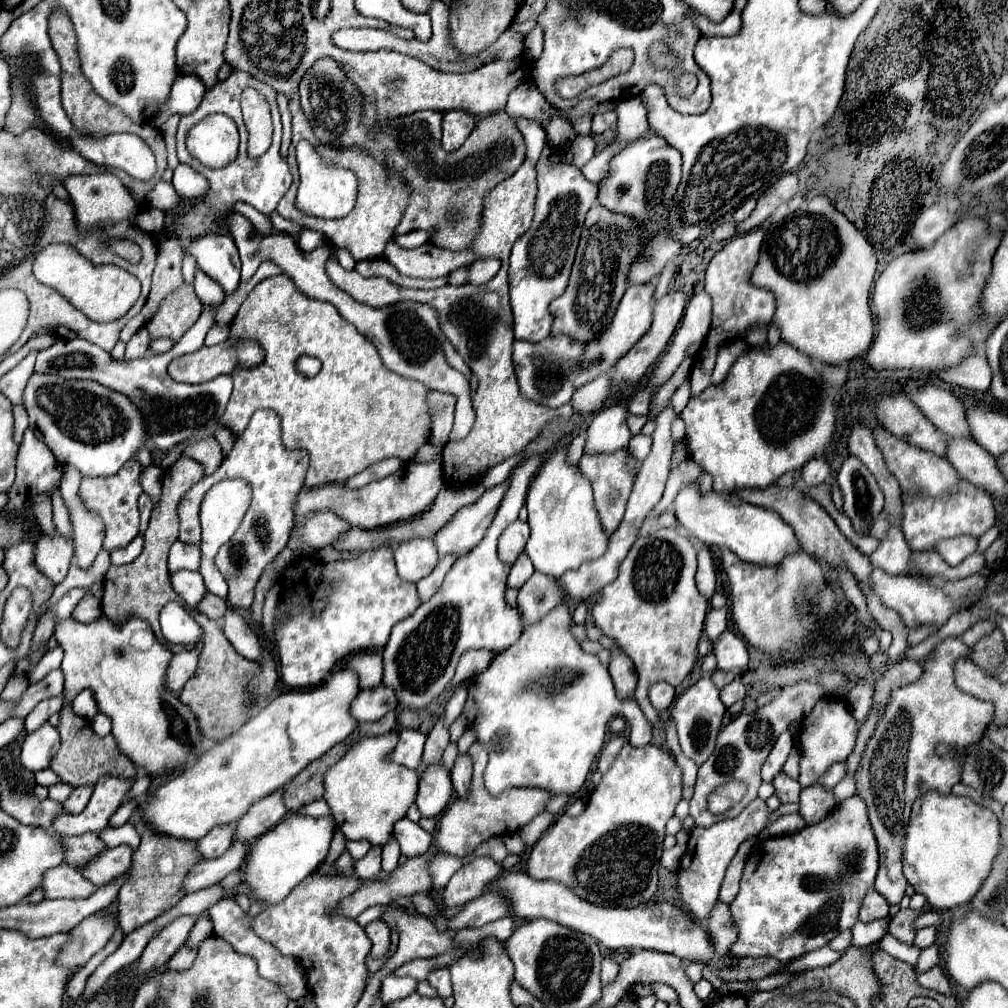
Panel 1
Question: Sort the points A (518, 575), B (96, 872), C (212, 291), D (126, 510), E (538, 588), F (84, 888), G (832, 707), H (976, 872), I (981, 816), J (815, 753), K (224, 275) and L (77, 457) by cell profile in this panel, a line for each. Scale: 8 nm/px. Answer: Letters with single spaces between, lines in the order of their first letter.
A
B
C
D
E
F
G J
H I
K
L

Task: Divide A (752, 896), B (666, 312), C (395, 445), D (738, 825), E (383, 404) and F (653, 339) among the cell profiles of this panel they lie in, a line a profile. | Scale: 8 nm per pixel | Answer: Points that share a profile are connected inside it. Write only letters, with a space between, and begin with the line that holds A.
A
B F
C E
D

